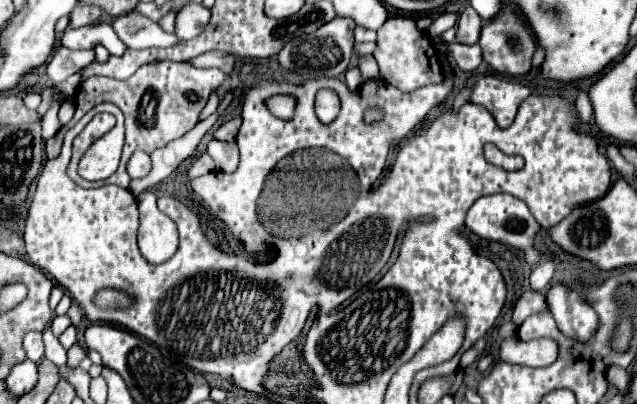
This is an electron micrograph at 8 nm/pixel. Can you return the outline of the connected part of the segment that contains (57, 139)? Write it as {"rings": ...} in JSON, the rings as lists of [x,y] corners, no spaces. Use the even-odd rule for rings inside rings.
{"rings":[[[62,126],[58,132],[56,132],[56,136],[52,136],[50,140],[46,140],[46,156],[52,160],[52,158],[56,158],[58,154],[60,154],[60,146],[62,146],[62,136],[64,136],[64,132],[66,132],[66,128],[68,126]]]}

